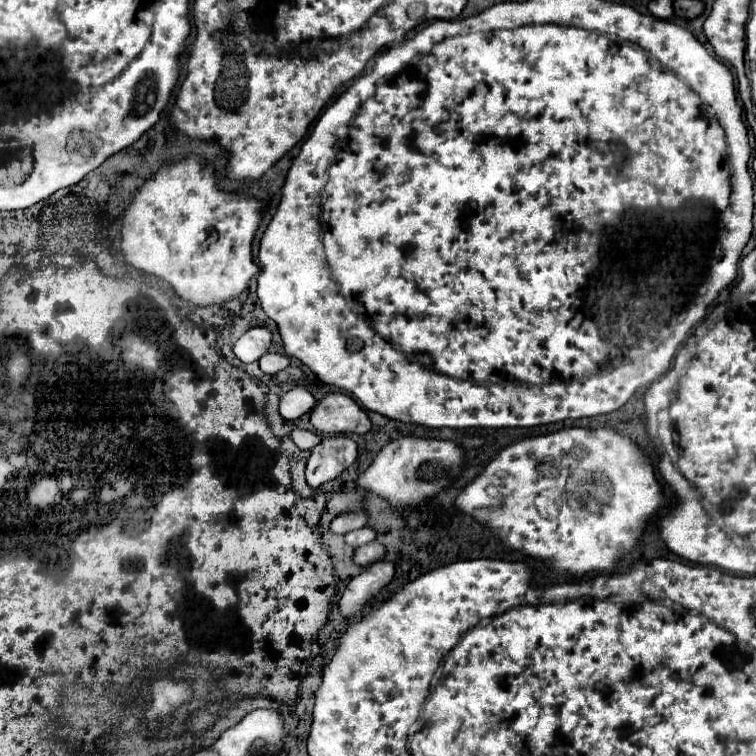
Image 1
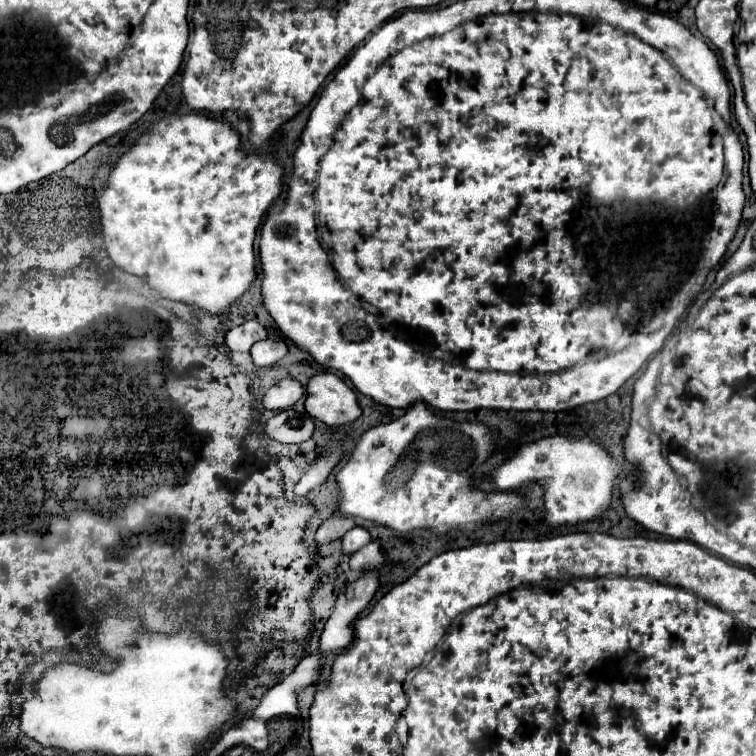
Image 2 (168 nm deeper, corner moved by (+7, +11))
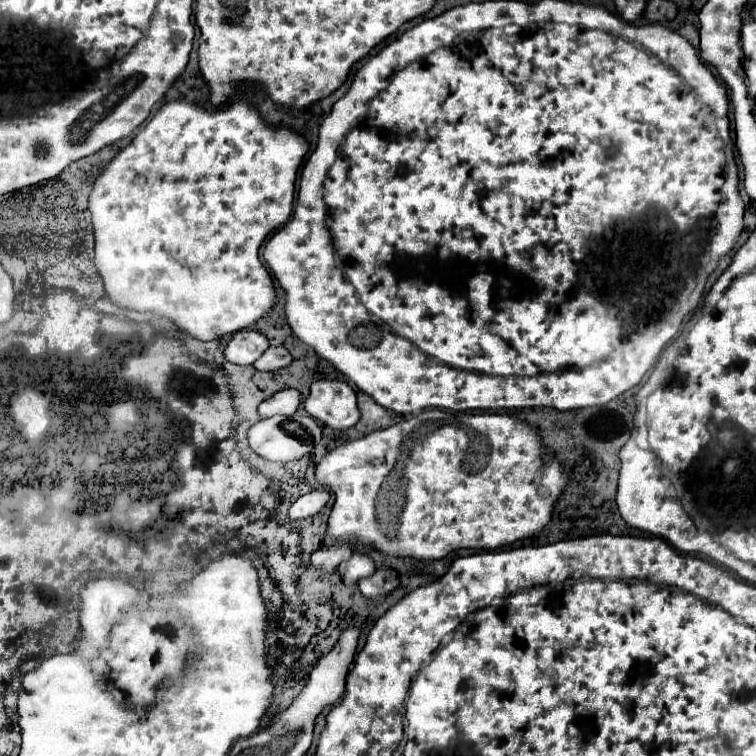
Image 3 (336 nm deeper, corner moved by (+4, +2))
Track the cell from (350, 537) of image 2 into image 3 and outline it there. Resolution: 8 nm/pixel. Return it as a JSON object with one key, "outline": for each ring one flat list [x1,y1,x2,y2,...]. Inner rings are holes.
{"outline":[[353,553,349,561,339,565,339,575,345,585,357,585,359,579,369,577,373,573,375,573,375,563,371,561,371,557,361,553]]}

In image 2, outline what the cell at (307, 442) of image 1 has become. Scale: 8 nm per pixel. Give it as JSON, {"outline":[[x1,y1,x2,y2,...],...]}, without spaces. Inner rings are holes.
{"outline":[[292,408,278,412,266,422,266,434,282,444,298,444,312,436,314,422,308,414,294,412]]}

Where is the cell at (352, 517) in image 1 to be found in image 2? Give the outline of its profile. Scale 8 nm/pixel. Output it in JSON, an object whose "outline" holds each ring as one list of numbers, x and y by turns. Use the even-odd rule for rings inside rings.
{"outline":[[334,514,334,516,330,516,328,520,324,520,324,522,320,524,320,528,316,530,316,542,318,542,318,544,334,542,334,540,342,538,352,526,354,526,354,518]]}

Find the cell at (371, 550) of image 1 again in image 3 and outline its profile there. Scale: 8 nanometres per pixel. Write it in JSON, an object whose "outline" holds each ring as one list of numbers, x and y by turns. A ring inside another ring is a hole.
{"outline":[[381,567,375,571,375,575,359,581,359,591,373,599,373,597,381,597,381,595,387,595,391,593,393,589,399,587,399,575,393,571,393,569,387,569,387,567]]}

